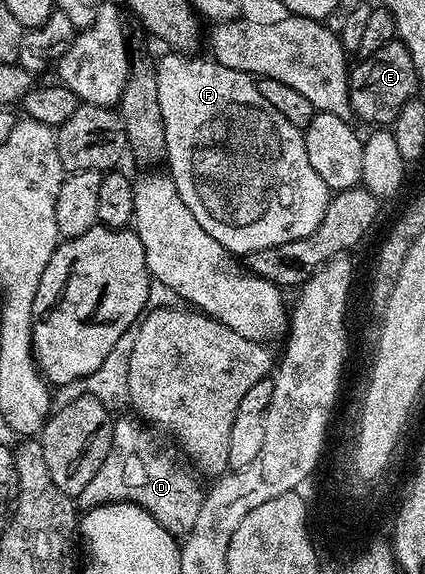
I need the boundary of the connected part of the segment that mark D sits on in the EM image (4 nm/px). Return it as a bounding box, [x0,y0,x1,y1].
[77,416,205,539]

